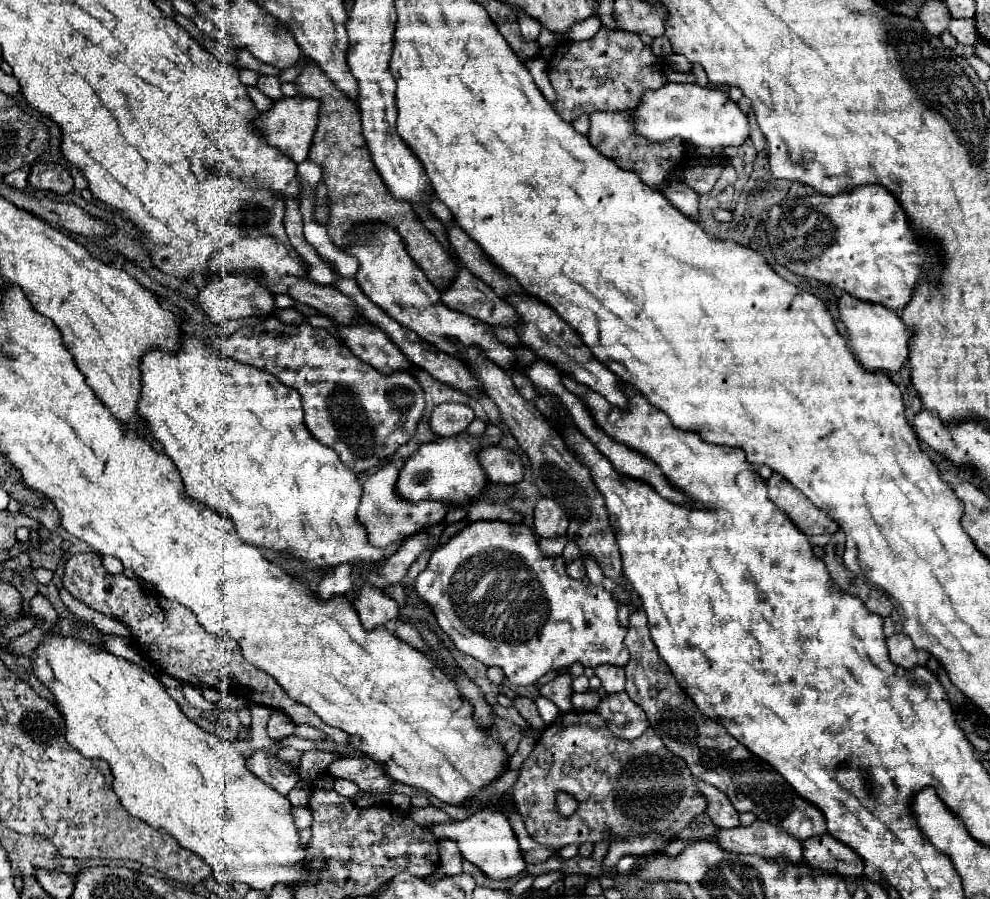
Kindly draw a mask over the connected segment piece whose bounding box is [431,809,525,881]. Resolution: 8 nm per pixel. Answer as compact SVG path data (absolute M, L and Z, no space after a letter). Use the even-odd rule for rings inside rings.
M483 809L467 817L465 821L451 821L451 823L441 823L431 829L437 841L441 839L451 839L459 845L459 853L465 861L473 863L477 869L481 869L489 879L511 879L517 877L525 871L525 859L521 853L521 847L517 843L517 837L507 821L507 817L499 811Z

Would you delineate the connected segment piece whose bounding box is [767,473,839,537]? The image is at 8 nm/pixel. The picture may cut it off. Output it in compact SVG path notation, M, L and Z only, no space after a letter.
M779 473L771 475L771 479L767 481L767 487L769 487L769 499L779 509L783 509L791 517L791 521L797 525L797 529L807 537L835 533L839 529L839 525L827 513L811 505L811 501L807 501L807 497L803 497L803 493L799 493Z

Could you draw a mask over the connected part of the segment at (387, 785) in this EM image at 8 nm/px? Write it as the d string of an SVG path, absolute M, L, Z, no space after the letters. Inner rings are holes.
M345 757L333 761L325 773L333 779L349 779L361 791L383 791L389 793L393 779L387 779L383 767L375 761L367 761L367 757Z

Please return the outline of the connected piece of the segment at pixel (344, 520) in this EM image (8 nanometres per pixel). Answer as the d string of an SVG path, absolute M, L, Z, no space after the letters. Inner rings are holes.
M183 335L183 345L181 345L179 353L161 353L161 351L147 353L143 357L139 369L143 373L143 393L141 393L141 399L139 399L139 413L143 415L143 421L147 423L149 433L153 435L153 439L157 439L163 445L165 453L177 465L187 493L193 499L205 503L207 507L227 513L233 519L235 529L237 529L237 533L243 541L247 541L251 545L265 547L265 549L273 549L277 553L287 553L289 557L295 557L295 559L303 561L309 569L329 569L329 567L337 567L341 563L381 565L385 559L389 559L391 555L395 555L399 551L401 545L395 545L395 549L375 549L367 541L367 531L357 521L357 509L359 509L359 501L361 501L361 495L363 495L363 491L361 491L363 487L359 485L357 475L351 473L351 469L345 469L345 465L339 461L339 455L331 447L321 445L319 441L315 441L315 437L311 437L309 429L303 423L301 397L295 389L281 385L281 381L277 377L271 377L271 373L259 371L259 369L255 369L251 365L245 365L245 363L239 363L235 359L223 357L219 351L207 347L205 343L201 343L193 335Z

